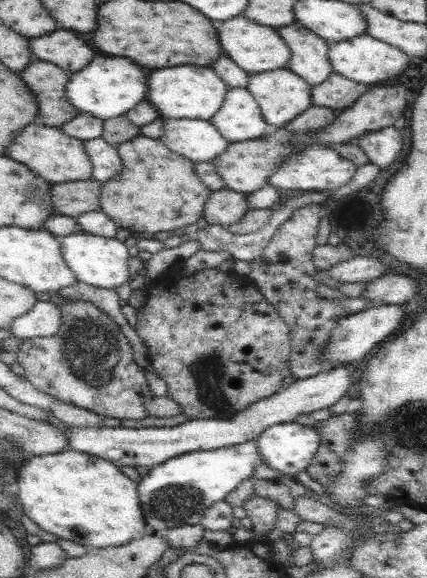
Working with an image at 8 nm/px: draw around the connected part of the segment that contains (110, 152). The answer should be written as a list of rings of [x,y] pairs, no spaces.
[[[101,137],[84,142],[84,149],[93,163],[92,180],[104,184],[118,175],[124,167],[116,146],[110,145]]]

